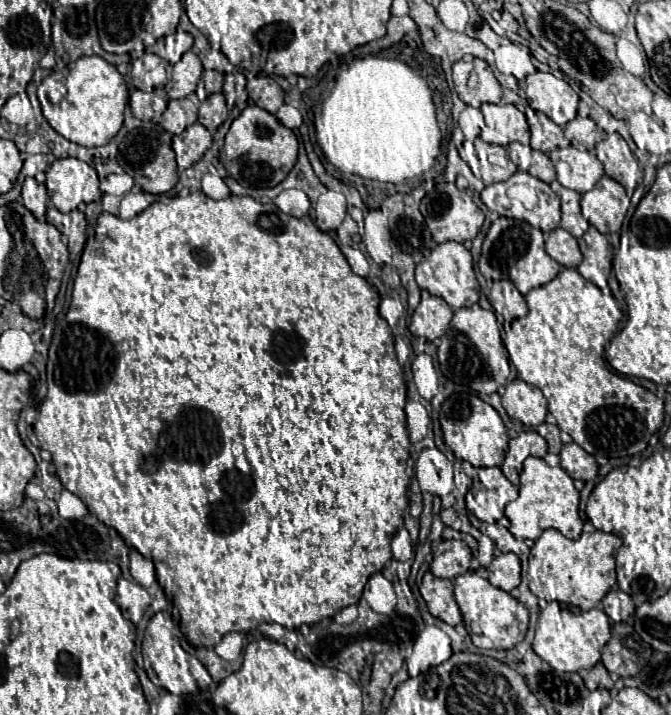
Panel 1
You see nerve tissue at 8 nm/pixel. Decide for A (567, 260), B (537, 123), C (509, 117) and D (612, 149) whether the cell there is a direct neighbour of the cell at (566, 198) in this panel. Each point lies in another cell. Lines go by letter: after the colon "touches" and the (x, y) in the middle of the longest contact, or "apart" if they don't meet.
A: touches (568, 232)
B: apart
C: apart
D: apart

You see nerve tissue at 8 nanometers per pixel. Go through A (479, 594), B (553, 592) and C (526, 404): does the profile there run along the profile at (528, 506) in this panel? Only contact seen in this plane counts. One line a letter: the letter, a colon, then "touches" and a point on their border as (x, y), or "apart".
A: apart
B: touches (560, 532)
C: apart

